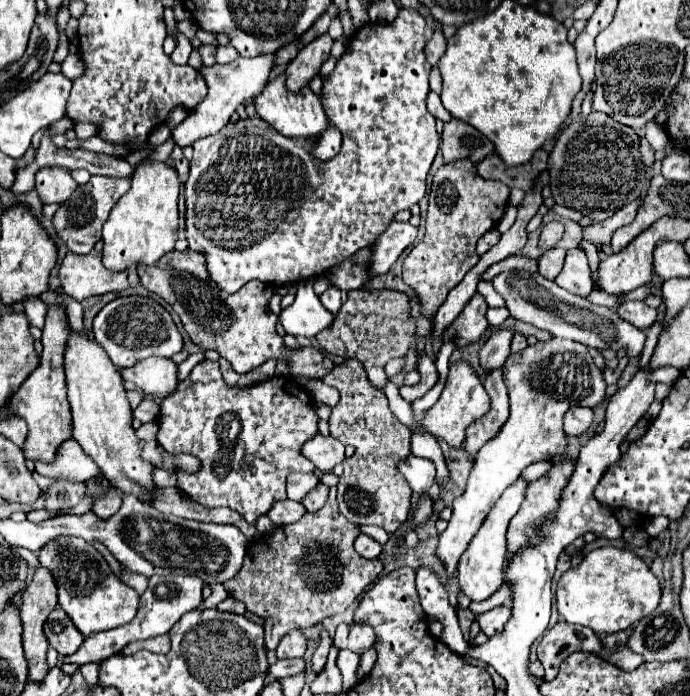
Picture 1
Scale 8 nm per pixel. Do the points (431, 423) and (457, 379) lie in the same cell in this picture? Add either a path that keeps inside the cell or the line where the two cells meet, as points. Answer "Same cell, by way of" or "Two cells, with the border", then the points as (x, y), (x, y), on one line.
Same cell, by way of (455, 405), (452, 390)

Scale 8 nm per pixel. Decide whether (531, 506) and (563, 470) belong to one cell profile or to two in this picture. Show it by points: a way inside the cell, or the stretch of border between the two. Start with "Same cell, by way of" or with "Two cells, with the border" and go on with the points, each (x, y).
Same cell, by way of (546, 493)

